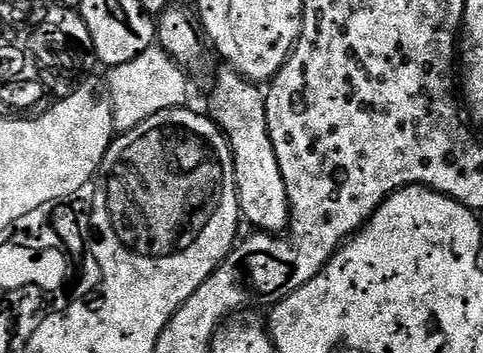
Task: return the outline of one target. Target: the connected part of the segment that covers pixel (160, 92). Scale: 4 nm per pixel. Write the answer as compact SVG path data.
M160 46L143 50L139 58L131 58L131 62L123 62L118 68L112 69L108 73L107 83L109 95L113 97L114 129L118 133L130 132L163 110L188 105L189 80L185 72L186 69Z

